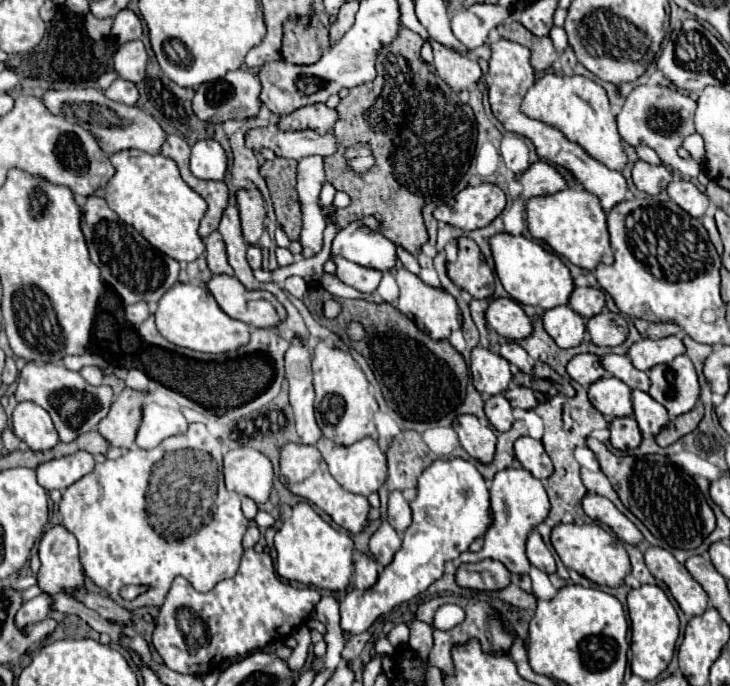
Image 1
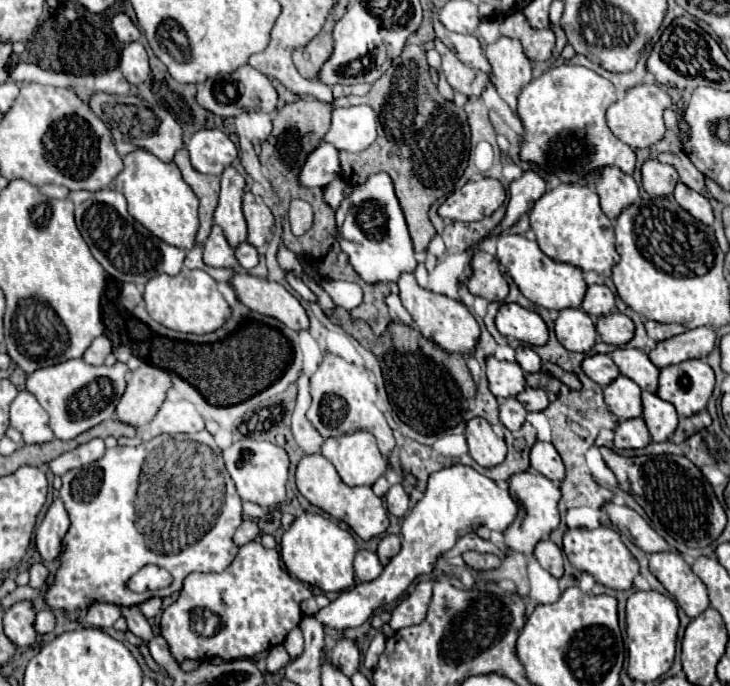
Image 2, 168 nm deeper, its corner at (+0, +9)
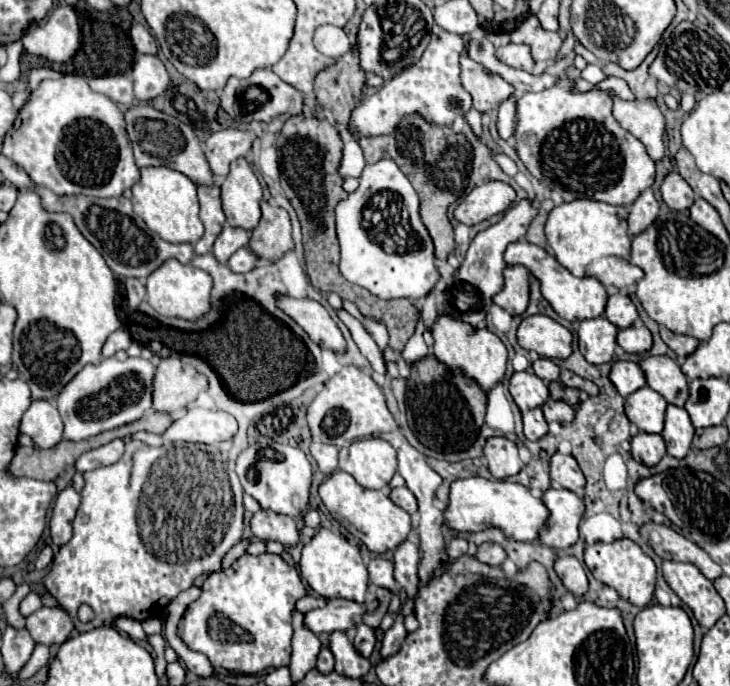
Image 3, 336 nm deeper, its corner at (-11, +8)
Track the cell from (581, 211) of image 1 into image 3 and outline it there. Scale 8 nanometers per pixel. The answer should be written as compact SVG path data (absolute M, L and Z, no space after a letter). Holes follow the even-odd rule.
M576 200L556 206L546 222L546 238L554 250L556 260L574 276L592 276L604 286L618 290L636 284L644 272L630 264L630 236L628 236L628 210L596 200Z

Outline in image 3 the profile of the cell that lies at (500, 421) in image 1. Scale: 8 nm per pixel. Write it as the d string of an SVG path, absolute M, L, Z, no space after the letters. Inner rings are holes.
M540 408L524 412L522 418L524 418L524 434L528 440L540 440L548 434L548 422L544 420L544 414Z

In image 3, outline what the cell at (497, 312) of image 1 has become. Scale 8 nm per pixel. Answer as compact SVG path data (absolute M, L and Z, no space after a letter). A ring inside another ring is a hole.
M528 316L518 326L518 344L542 358L566 360L572 354L572 334L548 316Z

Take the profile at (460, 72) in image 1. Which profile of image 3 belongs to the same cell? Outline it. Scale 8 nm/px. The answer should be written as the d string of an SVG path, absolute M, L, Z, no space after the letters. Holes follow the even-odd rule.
M462 54L462 86L472 94L474 108L478 112L488 112L496 106L500 106L508 96L512 96L516 90L512 84L508 84L500 74L494 74L490 70L484 72L484 68L474 62L468 54Z

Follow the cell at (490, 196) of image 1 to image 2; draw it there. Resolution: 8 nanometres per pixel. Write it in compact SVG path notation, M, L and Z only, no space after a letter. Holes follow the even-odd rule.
M483 177L481 181L469 181L459 191L449 195L439 207L439 217L471 223L489 217L505 201L505 187L501 181Z

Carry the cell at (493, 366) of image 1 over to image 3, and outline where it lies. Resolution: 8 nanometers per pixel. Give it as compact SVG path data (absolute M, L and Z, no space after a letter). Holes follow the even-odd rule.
M516 372L510 378L510 394L514 398L514 402L518 404L518 408L522 412L532 410L532 408L540 408L548 398L548 386L544 384L544 380L536 378L536 374L528 372Z

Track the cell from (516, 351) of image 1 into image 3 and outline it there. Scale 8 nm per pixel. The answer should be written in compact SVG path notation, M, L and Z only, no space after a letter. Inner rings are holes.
M538 358L532 362L532 370L538 378L546 380L546 382L554 382L560 378L560 368L556 362L548 360L548 358Z

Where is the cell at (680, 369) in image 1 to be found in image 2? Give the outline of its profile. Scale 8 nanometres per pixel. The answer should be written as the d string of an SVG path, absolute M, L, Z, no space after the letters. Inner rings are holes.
M687 359L661 369L657 395L673 403L679 417L689 417L705 409L713 387L713 369L703 359Z

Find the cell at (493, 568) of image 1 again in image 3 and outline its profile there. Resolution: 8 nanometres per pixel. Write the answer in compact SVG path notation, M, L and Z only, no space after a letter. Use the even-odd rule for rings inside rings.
M484 542L478 546L478 552L476 552L476 558L488 566L500 566L504 560L506 560L506 552L500 544L494 544L494 542Z

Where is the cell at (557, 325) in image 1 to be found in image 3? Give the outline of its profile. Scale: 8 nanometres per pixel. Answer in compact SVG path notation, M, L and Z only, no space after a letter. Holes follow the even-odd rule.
M604 316L584 320L578 328L578 348L590 364L606 364L614 358L618 328Z

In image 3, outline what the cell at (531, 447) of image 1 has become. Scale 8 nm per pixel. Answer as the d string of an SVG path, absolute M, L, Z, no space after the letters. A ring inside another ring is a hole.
M556 452L552 456L550 462L550 476L554 480L554 484L572 490L576 494L582 494L584 486L586 486L586 478L582 474L582 470L578 468L576 460L572 456L564 456L560 452Z

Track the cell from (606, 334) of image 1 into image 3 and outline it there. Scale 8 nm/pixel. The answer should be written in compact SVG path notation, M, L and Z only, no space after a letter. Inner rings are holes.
M630 326L618 332L618 346L630 354L646 354L652 348L652 334L646 326Z

